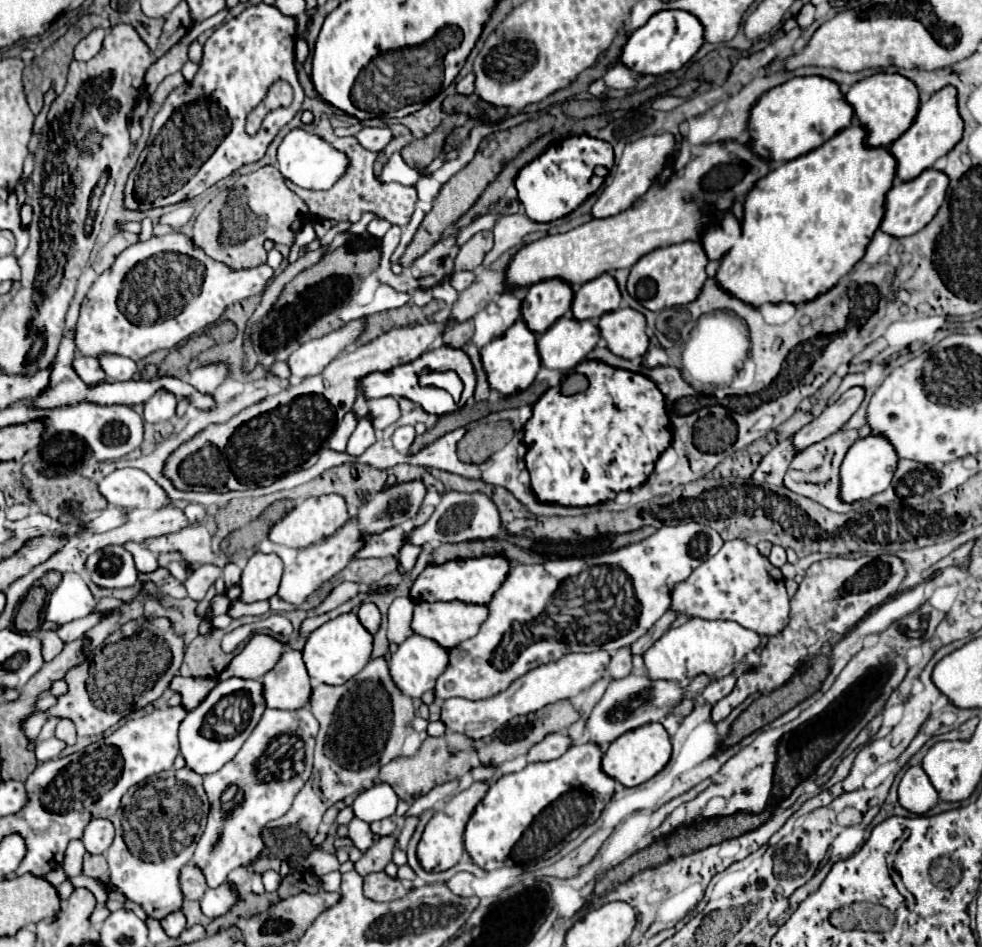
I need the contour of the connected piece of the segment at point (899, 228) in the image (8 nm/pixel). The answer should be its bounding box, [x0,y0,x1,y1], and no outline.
[881,169,949,237]

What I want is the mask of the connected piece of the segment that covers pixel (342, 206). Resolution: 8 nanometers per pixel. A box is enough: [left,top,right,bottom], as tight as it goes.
[285,137,417,227]

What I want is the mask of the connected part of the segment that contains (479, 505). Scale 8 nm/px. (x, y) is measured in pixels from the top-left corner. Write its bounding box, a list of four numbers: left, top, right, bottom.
[407,491,503,545]

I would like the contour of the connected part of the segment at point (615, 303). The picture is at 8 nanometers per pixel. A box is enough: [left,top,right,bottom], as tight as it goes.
[571,275,621,321]

